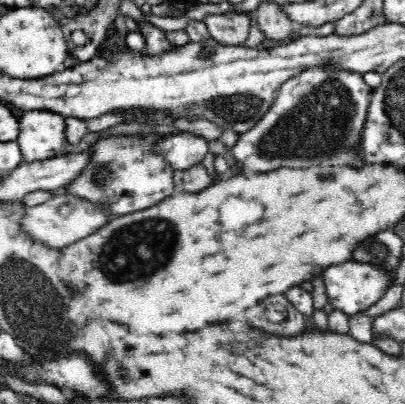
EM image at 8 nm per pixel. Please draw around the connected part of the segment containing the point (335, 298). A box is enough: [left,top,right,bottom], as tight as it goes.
[324,261,388,317]

